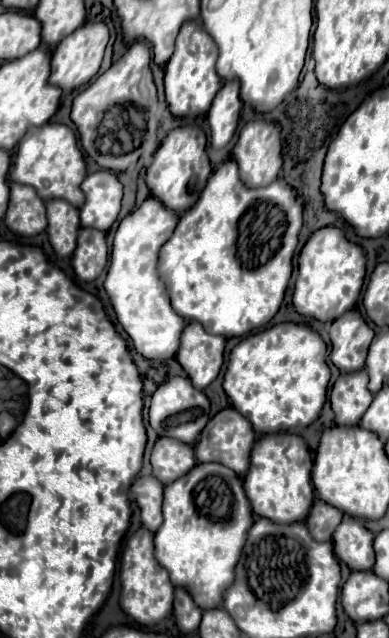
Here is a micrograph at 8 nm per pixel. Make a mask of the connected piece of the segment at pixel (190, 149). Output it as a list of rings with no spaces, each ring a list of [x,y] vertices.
[[[186,125],[168,133],[168,137],[154,153],[154,161],[146,169],[144,181],[150,189],[150,195],[156,197],[166,209],[174,213],[186,213],[200,199],[200,193],[206,187],[210,175],[212,165],[206,155],[206,135],[200,127]]]

